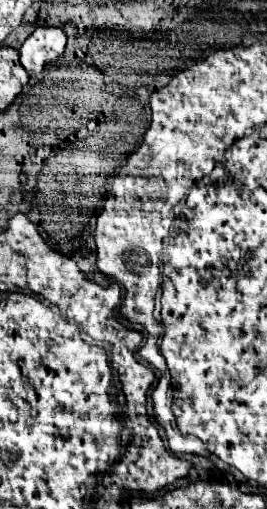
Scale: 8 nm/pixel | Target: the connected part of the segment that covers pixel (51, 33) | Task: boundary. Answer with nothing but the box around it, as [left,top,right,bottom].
[19,27,65,73]

